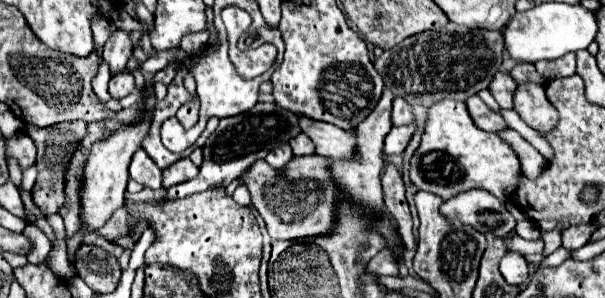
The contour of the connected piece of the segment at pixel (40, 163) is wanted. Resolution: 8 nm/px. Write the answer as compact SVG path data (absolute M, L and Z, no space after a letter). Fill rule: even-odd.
M62 122L50 128L36 128L36 126L28 126L28 136L34 140L36 144L36 168L38 168L38 180L34 184L32 190L32 198L36 202L36 206L46 214L54 214L56 210L62 208L64 204L64 172L68 168L68 160L72 158L72 152L78 148L80 140L86 134L86 122Z

